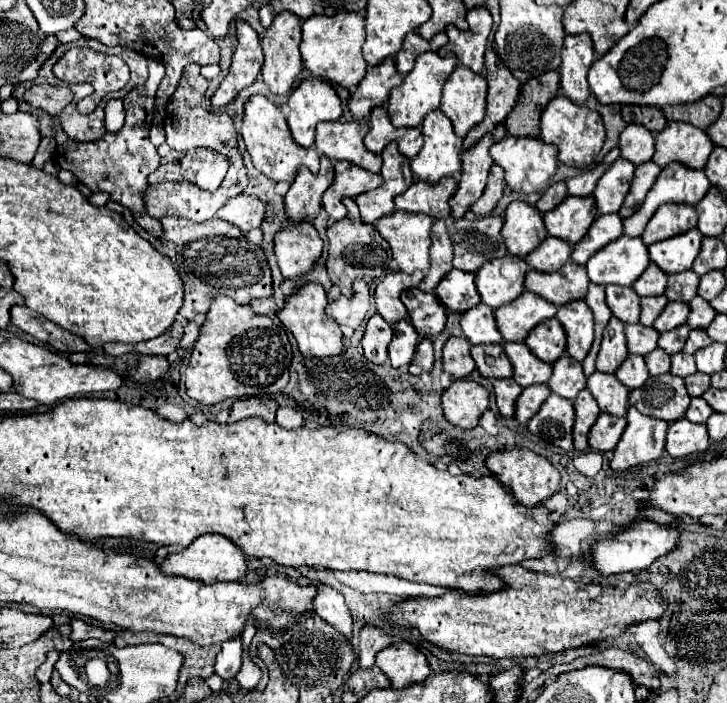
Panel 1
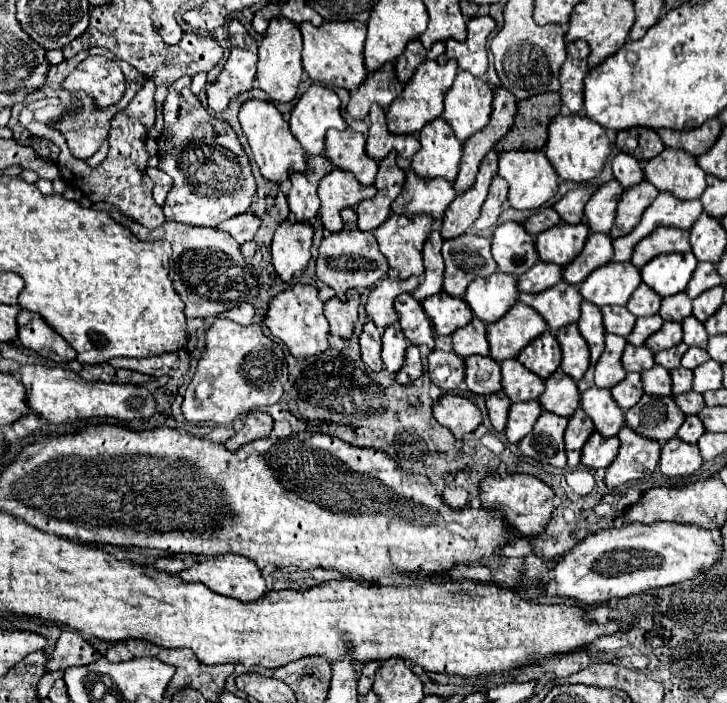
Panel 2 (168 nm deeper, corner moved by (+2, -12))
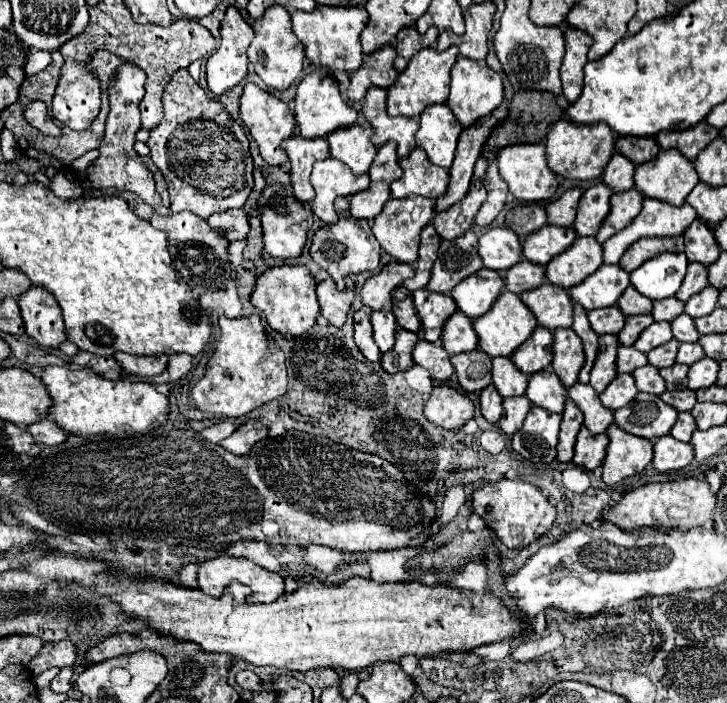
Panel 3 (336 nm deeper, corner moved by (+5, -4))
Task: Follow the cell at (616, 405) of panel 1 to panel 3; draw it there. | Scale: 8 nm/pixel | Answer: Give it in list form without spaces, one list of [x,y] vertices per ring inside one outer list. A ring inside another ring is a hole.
[[[573,384],[567,388],[569,398],[581,408],[585,416],[585,426],[593,434],[603,434],[613,422],[613,410],[605,408],[599,400],[599,394],[593,390],[591,384]]]

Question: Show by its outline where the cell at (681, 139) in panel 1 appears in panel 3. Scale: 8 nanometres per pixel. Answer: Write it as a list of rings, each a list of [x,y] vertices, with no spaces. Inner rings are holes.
[[[661,150],[655,160],[635,168],[635,186],[651,198],[659,198],[673,206],[681,206],[699,182],[693,162],[679,150]]]

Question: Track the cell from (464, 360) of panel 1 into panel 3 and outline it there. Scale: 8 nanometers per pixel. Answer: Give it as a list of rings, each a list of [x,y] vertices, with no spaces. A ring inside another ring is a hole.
[[[419,340],[413,350],[413,360],[415,360],[415,364],[427,368],[431,378],[437,382],[447,382],[453,374],[451,356],[439,342]]]

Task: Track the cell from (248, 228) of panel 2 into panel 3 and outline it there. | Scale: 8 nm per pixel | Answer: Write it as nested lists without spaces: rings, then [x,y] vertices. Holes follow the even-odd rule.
[[[241,208],[219,212],[219,214],[211,216],[207,222],[211,224],[211,228],[223,228],[225,238],[231,242],[247,238],[247,234],[249,234],[249,216]]]

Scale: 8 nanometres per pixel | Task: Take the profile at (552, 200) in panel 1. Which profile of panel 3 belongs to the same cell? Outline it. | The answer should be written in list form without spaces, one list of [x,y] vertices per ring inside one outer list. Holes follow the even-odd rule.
[[[529,204],[529,206],[515,206],[507,212],[507,226],[519,236],[525,238],[527,234],[539,230],[547,224],[547,212],[543,206]]]

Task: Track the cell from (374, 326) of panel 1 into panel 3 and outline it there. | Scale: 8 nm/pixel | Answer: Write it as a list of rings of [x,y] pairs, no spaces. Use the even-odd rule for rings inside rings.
[[[365,310],[355,312],[355,344],[359,346],[359,350],[363,352],[363,356],[371,362],[379,362],[381,352],[373,340],[373,328],[371,328],[371,320],[369,314]]]

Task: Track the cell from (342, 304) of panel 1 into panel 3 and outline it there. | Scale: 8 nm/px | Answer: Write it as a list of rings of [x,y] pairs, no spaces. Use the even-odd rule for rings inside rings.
[[[331,278],[317,284],[317,298],[321,304],[321,314],[329,320],[329,324],[341,328],[345,324],[347,312],[353,302],[353,292],[343,290],[339,292],[335,288],[335,282]]]

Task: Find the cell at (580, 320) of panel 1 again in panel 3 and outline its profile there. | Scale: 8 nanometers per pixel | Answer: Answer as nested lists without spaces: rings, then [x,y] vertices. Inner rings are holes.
[[[559,328],[553,332],[553,370],[559,380],[569,388],[577,382],[579,368],[585,362],[583,344],[579,336],[575,336],[573,328]]]

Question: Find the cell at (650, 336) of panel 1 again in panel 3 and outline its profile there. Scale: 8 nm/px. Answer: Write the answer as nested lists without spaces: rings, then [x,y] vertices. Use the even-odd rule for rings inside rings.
[[[621,346],[617,356],[617,372],[633,372],[639,366],[647,364],[647,354],[635,350],[633,346]]]

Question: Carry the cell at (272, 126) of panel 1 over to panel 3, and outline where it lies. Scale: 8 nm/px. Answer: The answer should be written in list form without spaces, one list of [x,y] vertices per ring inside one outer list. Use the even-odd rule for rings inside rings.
[[[245,84],[245,90],[241,96],[241,106],[239,106],[239,116],[241,116],[243,124],[247,126],[249,134],[255,138],[261,158],[271,166],[285,164],[287,154],[281,150],[281,142],[295,134],[295,118],[293,118],[293,112],[289,110],[289,106],[285,102],[281,102],[277,96],[261,90],[259,86]]]

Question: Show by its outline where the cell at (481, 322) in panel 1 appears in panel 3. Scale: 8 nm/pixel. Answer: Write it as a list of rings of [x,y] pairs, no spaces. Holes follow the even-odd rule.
[[[457,310],[451,320],[443,326],[443,336],[441,336],[443,348],[455,356],[467,350],[475,350],[479,346],[479,338],[473,330],[473,320],[465,316],[461,310]]]

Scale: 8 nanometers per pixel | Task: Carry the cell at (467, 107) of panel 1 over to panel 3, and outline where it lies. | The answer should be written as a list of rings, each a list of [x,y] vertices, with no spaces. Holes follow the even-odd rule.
[[[463,56],[457,58],[455,66],[451,68],[451,92],[447,98],[447,106],[461,122],[463,128],[471,126],[475,120],[489,116],[503,100],[503,82],[497,72],[493,72],[485,62],[467,60]]]

